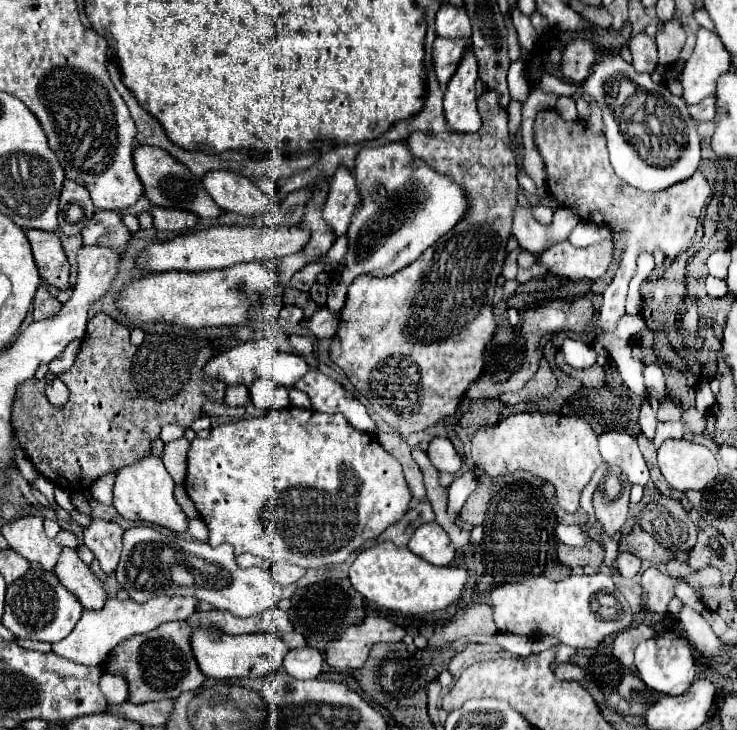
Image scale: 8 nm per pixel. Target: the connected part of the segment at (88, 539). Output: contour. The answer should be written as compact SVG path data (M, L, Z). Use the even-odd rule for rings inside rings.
M92 519L92 523L84 529L84 545L96 555L102 571L106 573L112 573L118 565L122 533L124 529L120 525L104 519Z

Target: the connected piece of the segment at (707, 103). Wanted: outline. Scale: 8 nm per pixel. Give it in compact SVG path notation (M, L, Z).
M714 95L708 97L708 99L704 99L700 105L690 107L690 119L692 119L694 123L712 121L712 119L714 119L714 113L716 113L716 109L714 109Z

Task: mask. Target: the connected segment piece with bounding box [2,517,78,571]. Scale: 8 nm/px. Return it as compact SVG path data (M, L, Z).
M18 517L16 521L4 525L2 535L6 537L8 545L20 553L30 563L42 565L42 569L52 571L58 563L58 557L64 547L76 549L78 539L70 531L62 531L58 537L50 539L44 533L44 519L42 517Z

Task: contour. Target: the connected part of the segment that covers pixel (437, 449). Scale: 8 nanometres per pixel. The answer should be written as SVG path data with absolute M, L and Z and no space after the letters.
M434 437L428 445L428 457L432 461L432 465L444 473L458 473L460 471L460 465L462 465L462 459L460 455L456 453L454 445L450 443L450 439L444 439L444 437Z

